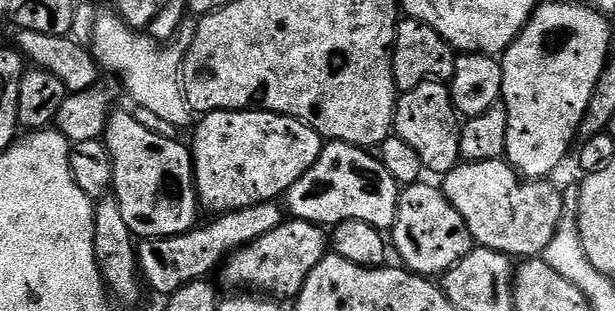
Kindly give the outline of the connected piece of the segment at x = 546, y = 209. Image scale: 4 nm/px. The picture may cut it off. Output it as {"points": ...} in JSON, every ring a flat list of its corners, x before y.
{"points":[[505,158,479,163,459,162,441,180,448,201,464,217,475,244,511,257,538,257,558,228,564,214,564,195,550,181,524,179]]}

